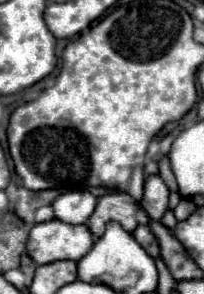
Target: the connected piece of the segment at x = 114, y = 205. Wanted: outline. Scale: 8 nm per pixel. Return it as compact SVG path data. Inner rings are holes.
M108 193L98 199L94 213L90 215L86 227L98 239L104 233L108 221L120 223L128 233L132 233L138 225L138 205L128 193Z

